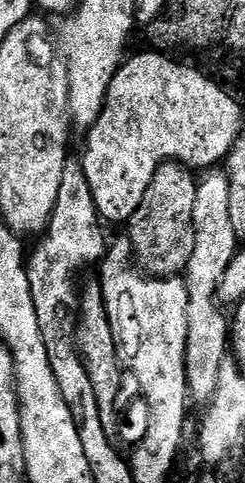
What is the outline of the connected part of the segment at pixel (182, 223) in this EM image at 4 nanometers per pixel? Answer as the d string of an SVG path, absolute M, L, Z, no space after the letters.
M164 163L156 170L140 207L128 222L128 238L134 247L134 258L145 274L151 277L178 277L185 272L188 261L192 261L192 249L196 249L192 209L197 188L195 172L182 163Z

